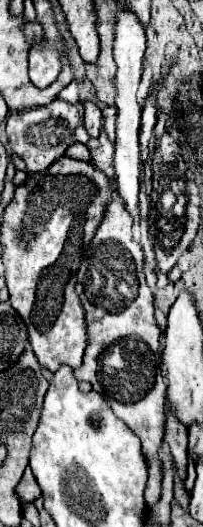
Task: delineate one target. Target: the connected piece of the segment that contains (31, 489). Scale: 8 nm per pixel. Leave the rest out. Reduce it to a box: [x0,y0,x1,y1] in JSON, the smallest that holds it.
[17,469,41,501]

